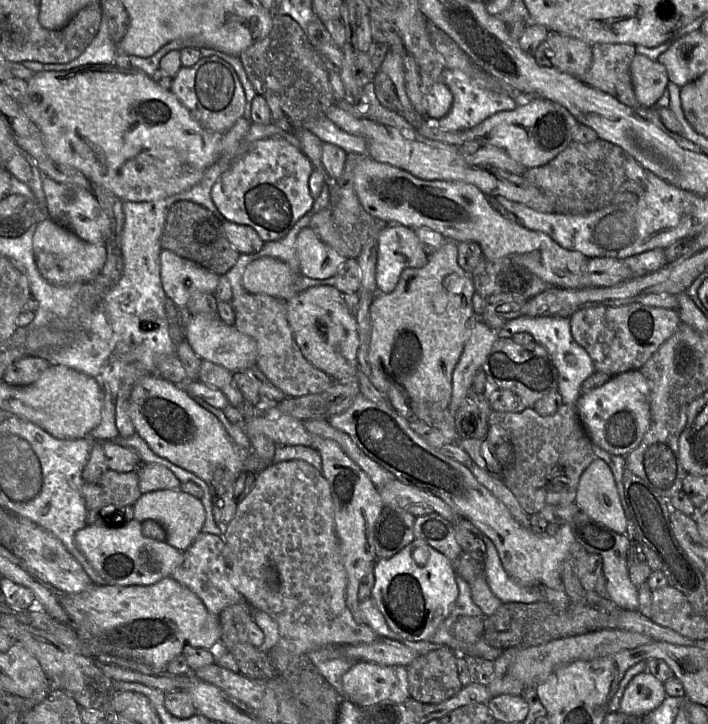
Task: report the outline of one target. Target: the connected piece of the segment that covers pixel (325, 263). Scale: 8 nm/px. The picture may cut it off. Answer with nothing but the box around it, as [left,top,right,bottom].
[296,227,347,279]

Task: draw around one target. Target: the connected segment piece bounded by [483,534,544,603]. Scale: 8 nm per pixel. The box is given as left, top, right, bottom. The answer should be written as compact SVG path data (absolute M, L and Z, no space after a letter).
M483 534L485 543L485 574L493 594L502 602L534 603L543 600L540 585L523 586L514 581L503 568L493 542Z

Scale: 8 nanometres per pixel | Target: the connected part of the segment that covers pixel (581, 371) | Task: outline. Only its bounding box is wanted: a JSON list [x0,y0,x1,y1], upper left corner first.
[499,316,596,407]

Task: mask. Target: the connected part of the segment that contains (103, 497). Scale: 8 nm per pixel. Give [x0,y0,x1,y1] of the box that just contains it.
[82,468,141,511]

